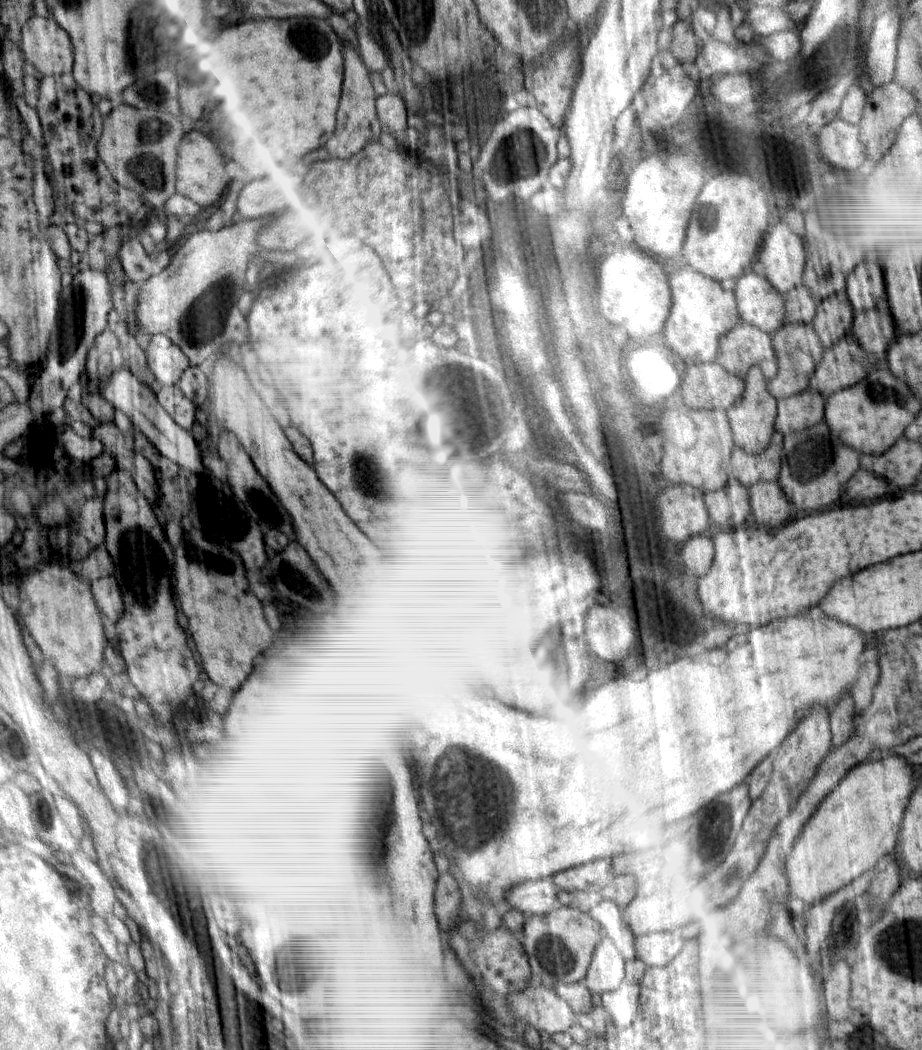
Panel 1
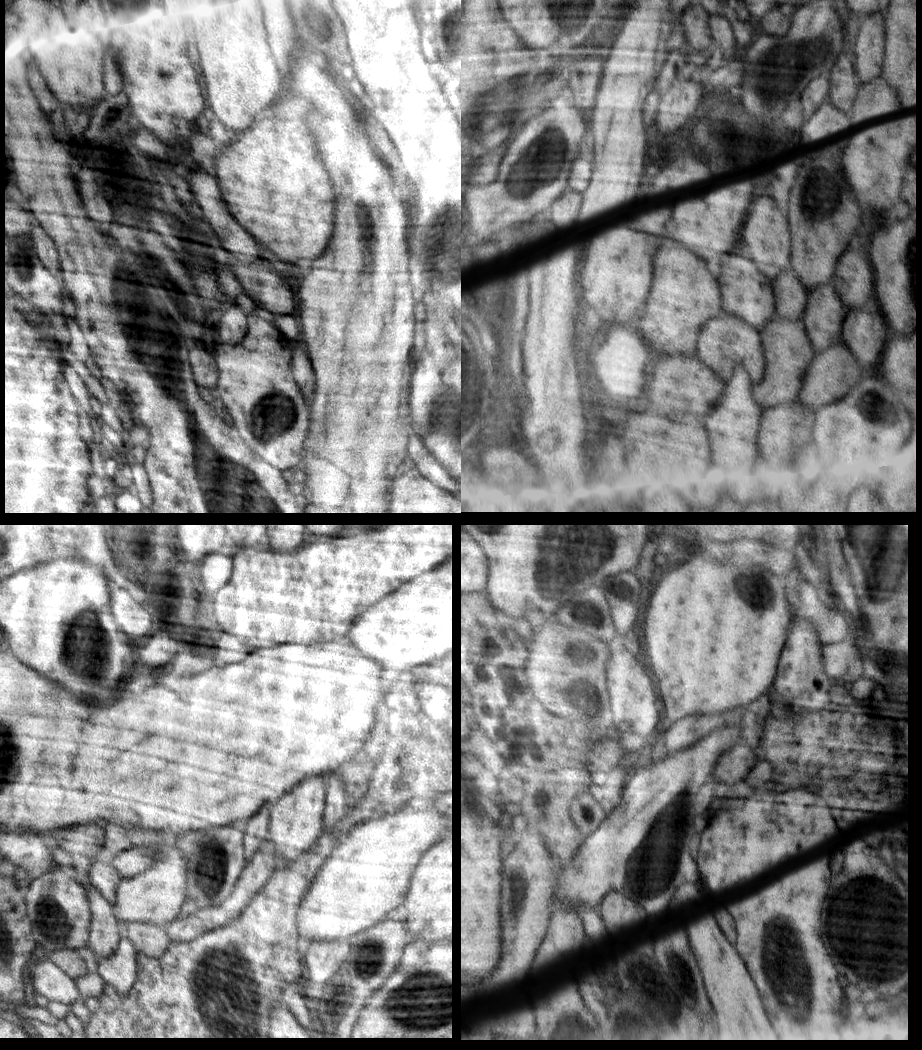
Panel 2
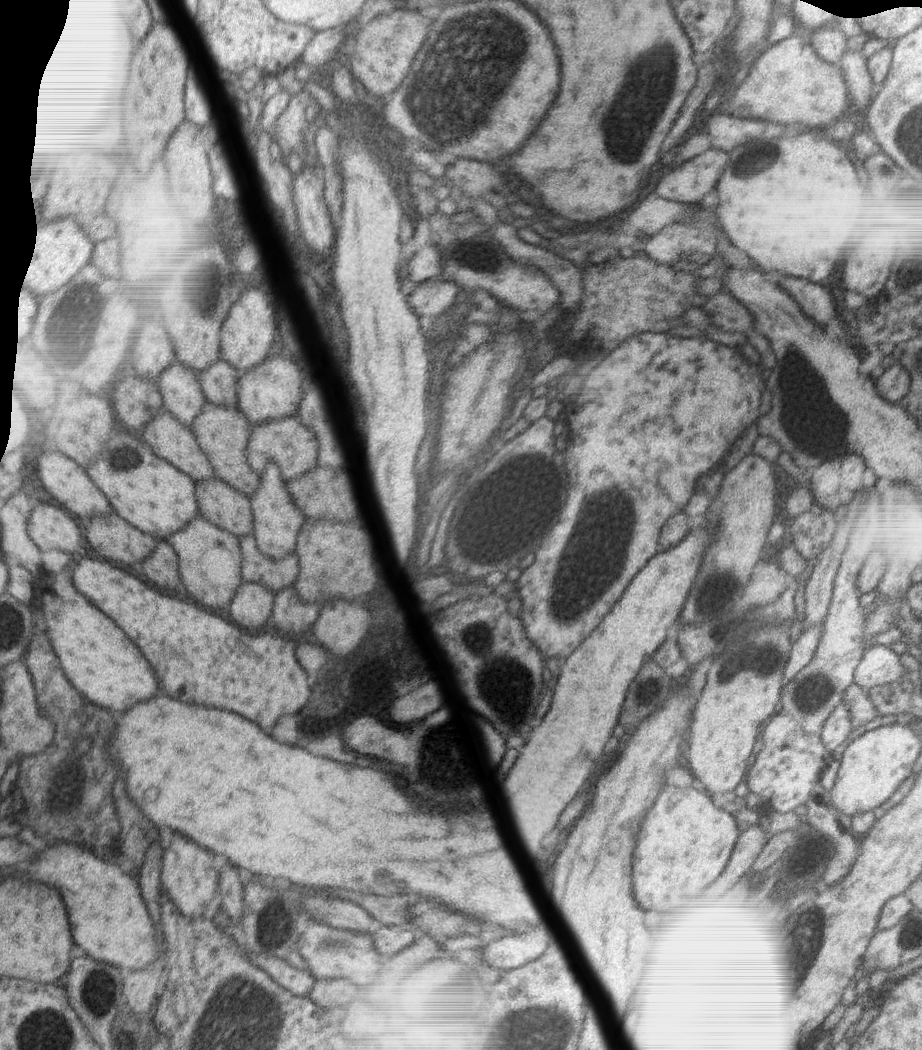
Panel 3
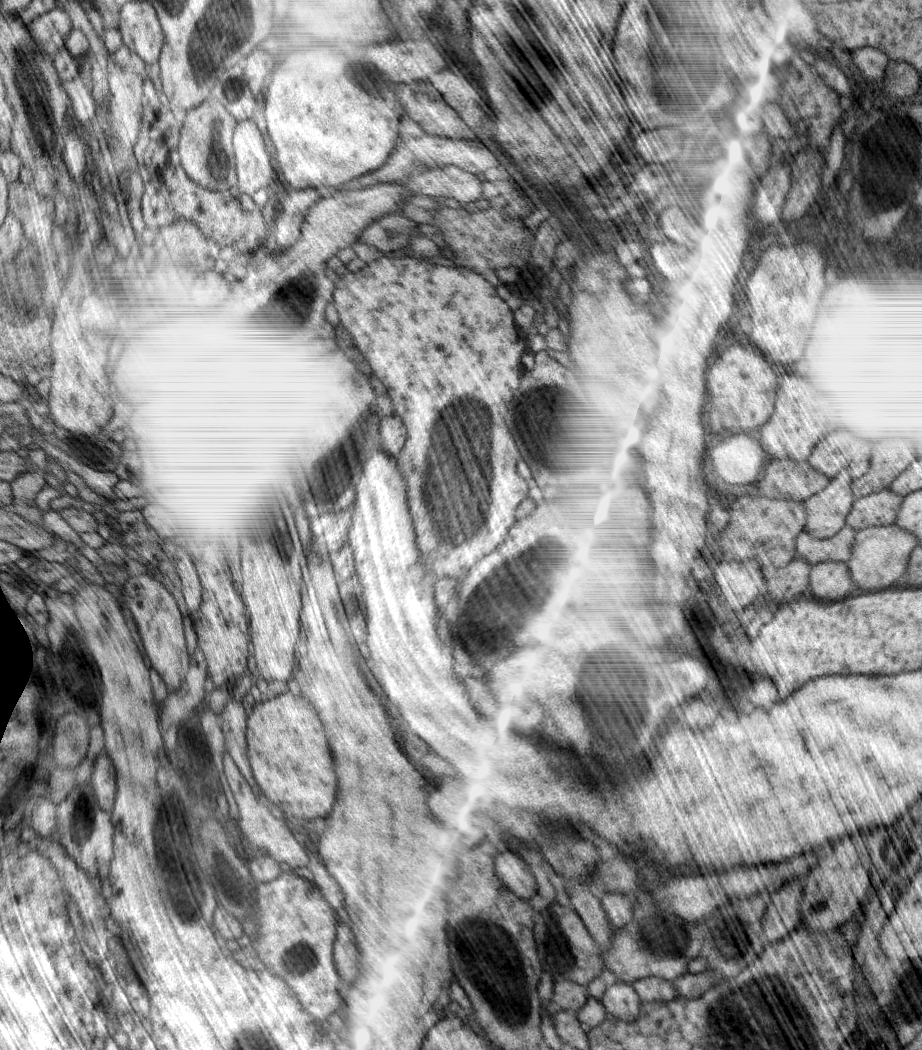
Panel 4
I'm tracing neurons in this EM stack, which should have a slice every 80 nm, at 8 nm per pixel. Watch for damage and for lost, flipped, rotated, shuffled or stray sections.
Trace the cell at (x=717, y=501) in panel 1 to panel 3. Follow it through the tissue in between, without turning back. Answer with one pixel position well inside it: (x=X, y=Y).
(x=294, y=617)

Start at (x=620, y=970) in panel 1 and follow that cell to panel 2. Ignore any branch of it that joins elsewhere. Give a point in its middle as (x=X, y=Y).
(x=104, y=937)

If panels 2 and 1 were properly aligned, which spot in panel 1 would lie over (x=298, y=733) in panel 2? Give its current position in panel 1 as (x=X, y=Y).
(x=795, y=696)

